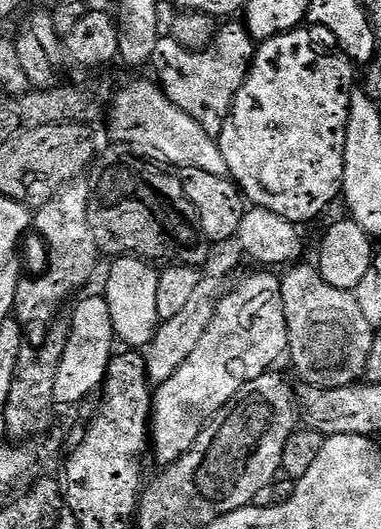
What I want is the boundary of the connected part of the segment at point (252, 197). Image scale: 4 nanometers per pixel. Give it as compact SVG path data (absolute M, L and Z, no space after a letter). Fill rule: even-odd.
M300 27L294 29L291 33L282 33L280 37L264 41L256 48L255 59L251 62L250 69L247 70L245 83L237 91L235 101L231 104L231 114L227 116L225 127L217 138L221 155L224 156L225 162L228 163L229 176L239 186L239 190L243 192L244 198L252 206L268 209L296 223L311 221L314 217L321 216L334 203L335 197L337 201L337 198L340 196L343 188L343 168L345 167L345 135L347 134L347 124L349 123L350 96L353 92L351 80L355 77L354 71L356 72L352 61L342 51L326 53L315 42L315 37L310 32L314 33L310 28Z

